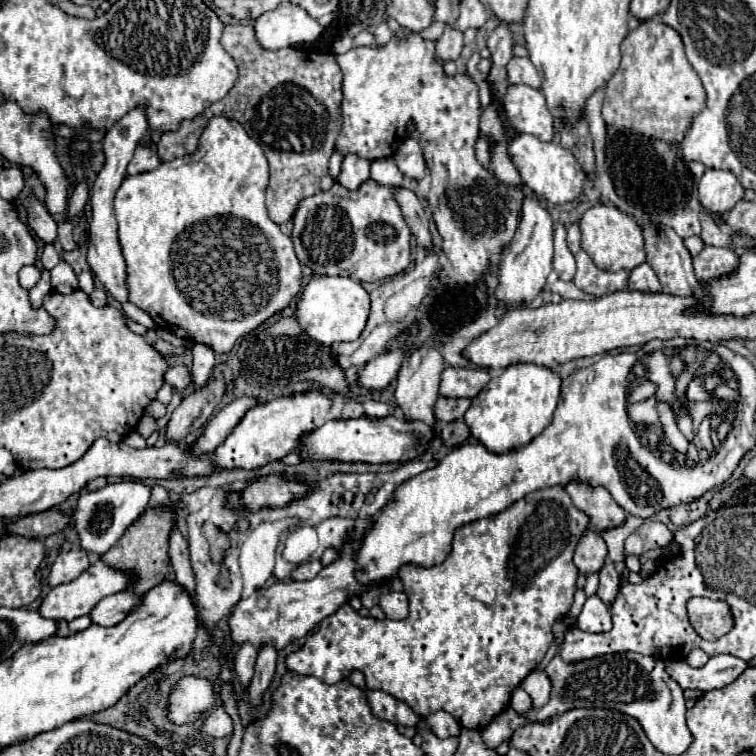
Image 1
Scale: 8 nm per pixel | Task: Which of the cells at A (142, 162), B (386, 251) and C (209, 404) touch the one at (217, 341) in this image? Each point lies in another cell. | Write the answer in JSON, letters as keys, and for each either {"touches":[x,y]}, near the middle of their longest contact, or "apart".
{"A":{"touches":[144,172]},"B":{"touches":[295,251]},"C":"apart"}

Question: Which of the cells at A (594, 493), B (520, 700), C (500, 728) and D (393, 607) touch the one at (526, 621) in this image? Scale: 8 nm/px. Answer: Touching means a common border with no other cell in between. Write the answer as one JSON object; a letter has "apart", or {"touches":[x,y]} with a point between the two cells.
{"A":{"touches":[576,506]},"B":{"touches":[511,695]},"C":{"touches":[493,718]},"D":{"touches":[408,609]}}

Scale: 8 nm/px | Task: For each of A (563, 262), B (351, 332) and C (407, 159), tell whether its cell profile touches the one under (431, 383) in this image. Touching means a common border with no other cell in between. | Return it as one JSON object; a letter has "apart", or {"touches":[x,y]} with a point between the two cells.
{"A":"apart","B":"apart","C":"apart"}

